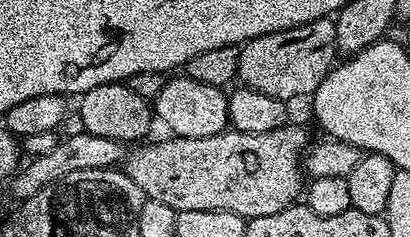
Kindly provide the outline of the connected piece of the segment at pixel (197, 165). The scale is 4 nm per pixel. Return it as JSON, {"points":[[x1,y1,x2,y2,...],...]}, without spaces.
{"points":[[287,123,281,125,276,131,271,133,242,133,239,129,231,128,220,135,208,135,204,139,192,139,191,137,167,136,167,141,158,141,155,145,146,145,150,143,139,144,130,152,127,152,124,158,124,171,132,179,143,193,149,199,160,199,160,203,168,203,168,207,172,207,178,213,184,211,224,211,225,213,235,213,244,219,252,217,263,217,264,215,276,215,276,211,284,211,290,205,295,204,299,200,300,194,304,189,304,154,308,149,308,140,306,141,306,133,298,125]]}

